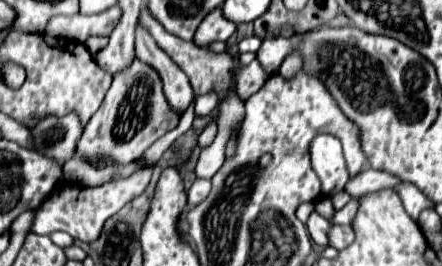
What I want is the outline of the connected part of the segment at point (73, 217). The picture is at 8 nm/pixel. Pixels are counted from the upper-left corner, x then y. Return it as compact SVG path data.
M147 164L139 170L135 170L131 176L127 178L119 178L95 188L89 186L59 186L59 190L51 192L51 196L47 196L41 204L39 204L39 214L35 218L35 226L31 228L31 232L35 234L51 234L57 230L63 230L67 234L71 234L75 240L81 242L93 242L99 238L103 224L115 216L125 204L129 204L131 200L135 200L137 196L141 196L145 192L145 188L149 186L153 174L153 164Z

